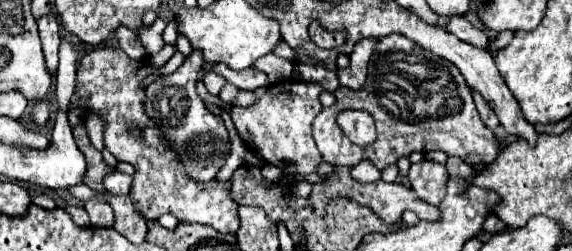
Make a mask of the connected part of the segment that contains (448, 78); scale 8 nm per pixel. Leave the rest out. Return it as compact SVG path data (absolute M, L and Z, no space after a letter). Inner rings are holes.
M400 34L378 40L368 64L368 80L362 90L354 92L338 88L336 104L324 108L314 120L314 140L324 162L352 168L362 160L370 160L380 172L412 152L442 150L448 156L462 158L466 164L490 164L500 152L498 140L494 132L482 124L470 86L466 86L458 68ZM346 108L366 110L374 116L378 130L374 144L362 148L344 136L336 124L336 114Z

